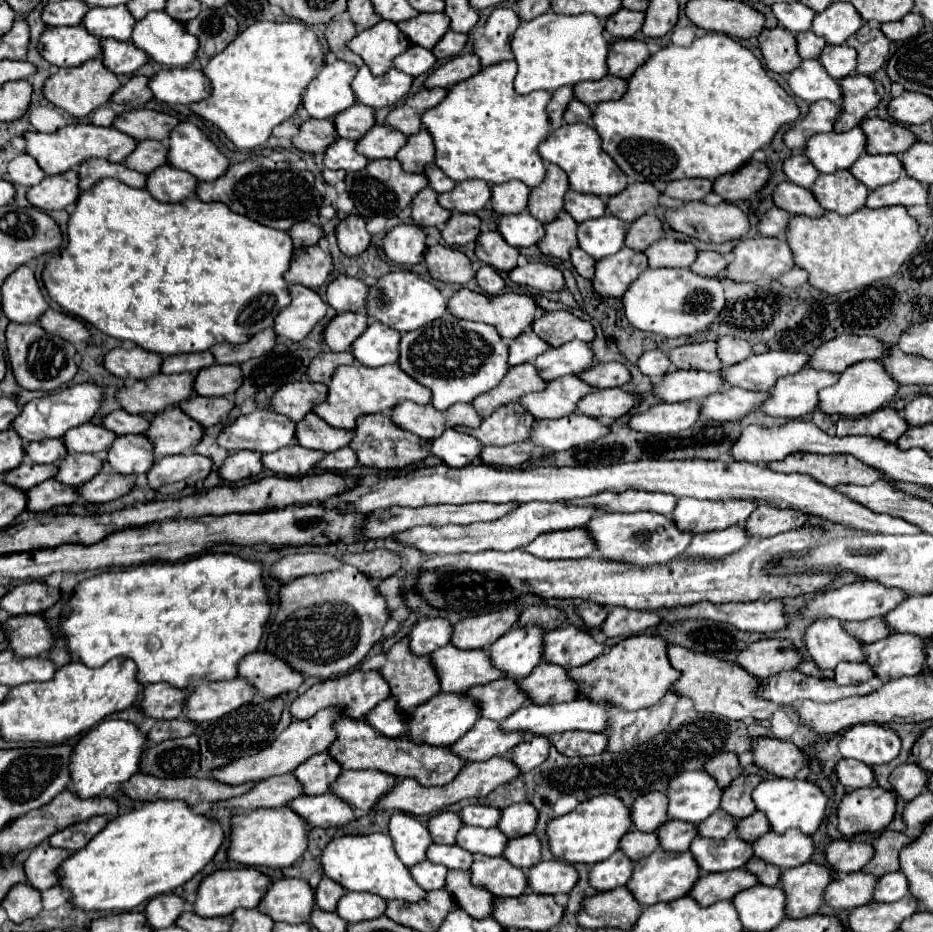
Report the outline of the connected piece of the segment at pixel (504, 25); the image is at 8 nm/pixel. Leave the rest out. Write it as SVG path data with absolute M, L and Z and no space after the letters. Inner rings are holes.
M494 8L484 34L474 42L474 52L480 56L482 66L492 66L504 60L514 60L510 40L520 26L520 18L512 8Z

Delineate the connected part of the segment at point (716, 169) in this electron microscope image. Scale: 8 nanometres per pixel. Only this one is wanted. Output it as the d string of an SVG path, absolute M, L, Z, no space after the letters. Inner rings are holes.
M706 34L692 46L666 46L634 72L628 92L616 102L602 102L594 110L594 126L602 138L602 148L622 168L632 182L666 184L682 178L716 180L726 172L742 168L756 150L772 142L782 126L800 118L796 100L768 76L760 60L740 42L726 34Z

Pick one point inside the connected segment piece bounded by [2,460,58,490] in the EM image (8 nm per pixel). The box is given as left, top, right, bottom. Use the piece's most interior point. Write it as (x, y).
(27, 475)

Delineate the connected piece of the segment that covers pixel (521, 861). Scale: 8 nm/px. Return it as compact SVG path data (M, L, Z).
M528 834L522 838L514 838L508 842L508 850L504 854L506 860L510 860L518 868L532 868L542 860L542 844L536 834Z

